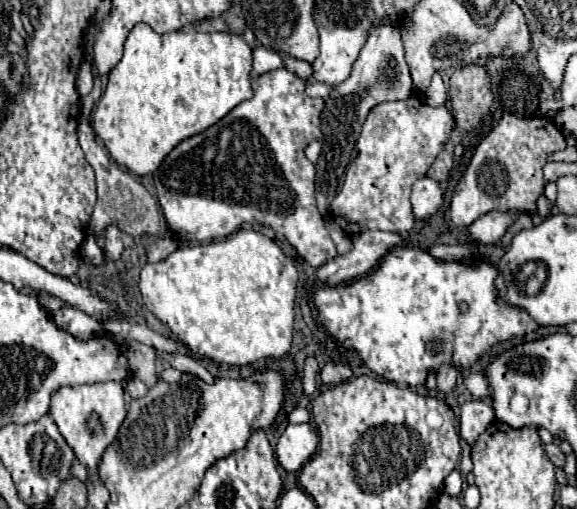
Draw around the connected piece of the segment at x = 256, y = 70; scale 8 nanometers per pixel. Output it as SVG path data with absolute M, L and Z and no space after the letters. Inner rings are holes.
M255 48L253 50L253 72L251 76L259 76L263 72L271 72L271 70L277 70L283 66L283 58L279 52L271 50L271 48Z

